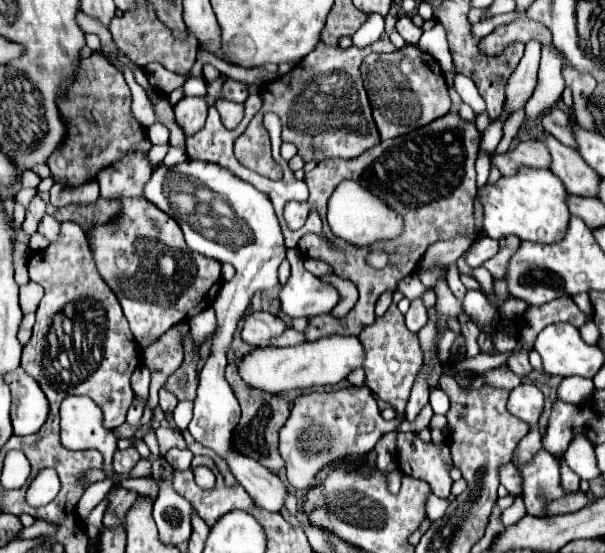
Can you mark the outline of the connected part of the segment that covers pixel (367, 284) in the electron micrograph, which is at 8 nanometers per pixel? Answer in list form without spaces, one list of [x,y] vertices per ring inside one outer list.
[[[449,113],[443,119],[437,119],[431,125],[425,125],[417,131],[411,131],[391,141],[381,141],[379,145],[365,151],[361,157],[353,161],[325,159],[313,171],[305,173],[303,181],[311,191],[309,199],[313,203],[327,203],[337,185],[345,179],[351,179],[361,183],[365,189],[377,195],[389,209],[397,211],[403,217],[403,233],[395,239],[389,239],[387,251],[391,257],[389,265],[381,271],[367,267],[367,247],[353,247],[345,245],[345,241],[335,239],[339,247],[339,251],[335,251],[319,235],[301,237],[299,251],[305,257],[325,261],[327,265],[331,265],[335,275],[353,281],[359,289],[357,305],[343,319],[335,319],[331,315],[309,317],[305,329],[307,341],[333,333],[359,335],[363,327],[375,321],[375,301],[379,299],[379,295],[385,291],[393,291],[397,287],[397,281],[411,275],[419,263],[419,257],[431,243],[439,239],[453,239],[461,233],[471,241],[479,237],[479,229],[473,217],[473,197],[477,193],[475,159],[479,151],[479,141],[481,135],[471,123],[465,123],[457,115]]]

